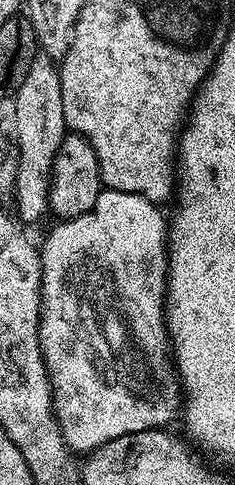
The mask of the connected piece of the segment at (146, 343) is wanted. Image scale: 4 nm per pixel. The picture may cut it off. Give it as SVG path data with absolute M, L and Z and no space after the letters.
M100 190L97 201L93 205L93 209L89 209L89 213L81 213L81 217L73 217L56 222L55 228L47 235L47 240L41 243L39 260L41 261L41 309L39 310L39 344L41 345L41 353L43 360L47 366L47 375L51 378L51 396L53 397L53 405L55 406L55 416L61 425L61 431L67 443L71 446L72 452L90 453L96 451L101 445L105 445L109 441L113 441L113 437L121 437L129 433L137 433L138 431L154 431L163 429L168 426L167 422L171 418L178 416L181 411L181 384L179 382L179 373L173 362L173 344L167 333L167 317L165 314L165 300L167 298L167 244L169 242L169 223L156 204L149 202L144 195L134 195L133 193L121 193L120 191Z

